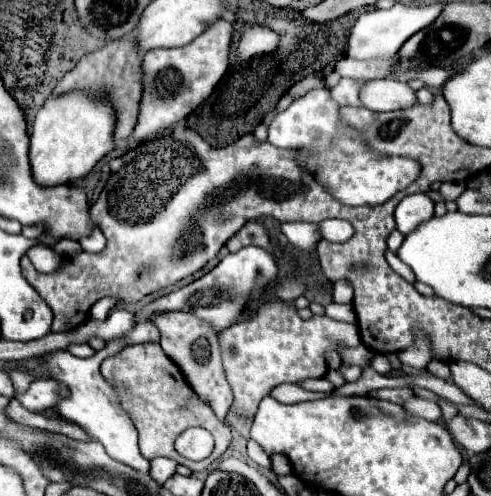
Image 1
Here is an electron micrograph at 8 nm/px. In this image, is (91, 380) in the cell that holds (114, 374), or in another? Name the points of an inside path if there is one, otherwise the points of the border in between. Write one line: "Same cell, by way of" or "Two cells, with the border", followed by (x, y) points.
Two cells, with the border (128, 345), (121, 352), (117, 352), (115, 356), (105, 358), (100, 367), (103, 378), (111, 385), (111, 388), (114, 388), (119, 404), (126, 412)

